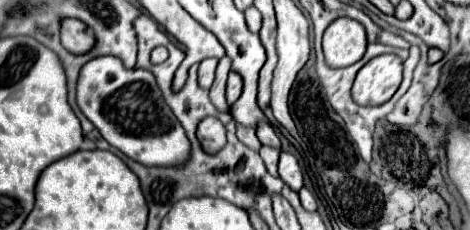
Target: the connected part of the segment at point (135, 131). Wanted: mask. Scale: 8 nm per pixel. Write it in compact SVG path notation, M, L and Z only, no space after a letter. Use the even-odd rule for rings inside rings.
M116 56L94 58L80 72L76 100L100 134L132 160L144 166L176 166L188 160L190 142L172 110L166 108L152 72L128 70Z

